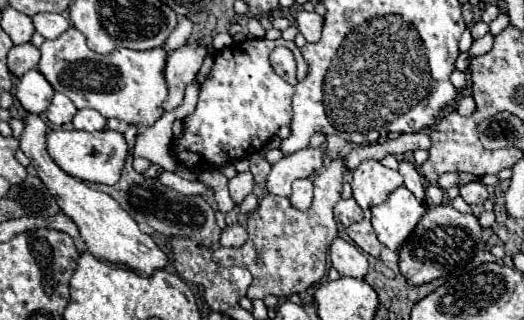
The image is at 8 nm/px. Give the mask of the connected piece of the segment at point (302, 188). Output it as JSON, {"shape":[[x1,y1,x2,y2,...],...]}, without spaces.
{"shape":[[309,177,293,181,293,193,291,193,291,205,297,209,311,207,313,201,313,181]]}

